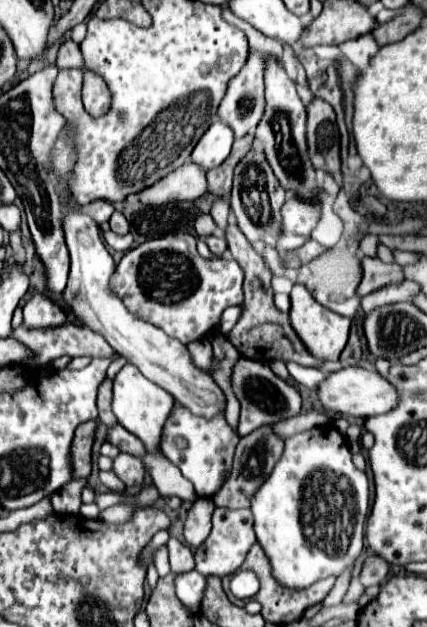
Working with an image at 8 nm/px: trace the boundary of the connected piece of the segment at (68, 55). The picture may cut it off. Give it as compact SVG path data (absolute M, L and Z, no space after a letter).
M65 41L61 47L59 47L59 53L57 53L57 67L59 69L69 69L69 67L79 67L83 61L81 61L81 51L79 51L79 45L75 41Z

